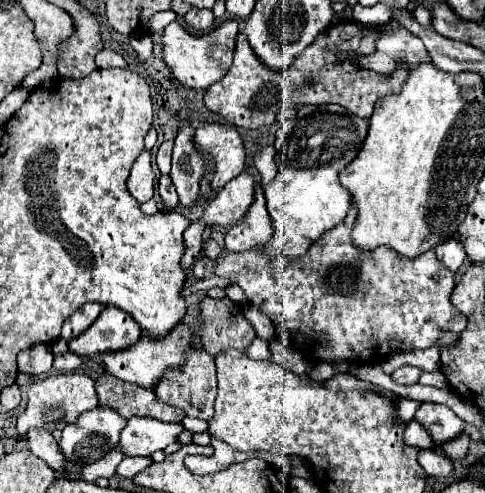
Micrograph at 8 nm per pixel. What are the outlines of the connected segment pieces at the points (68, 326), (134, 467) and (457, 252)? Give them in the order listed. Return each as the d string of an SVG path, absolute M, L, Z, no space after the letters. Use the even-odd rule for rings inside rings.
M85 303L81 309L77 309L65 323L63 323L63 331L61 331L61 337L71 341L75 337L79 337L85 329L89 329L95 319L101 315L101 311L105 309L105 305L99 305L99 303Z
M125 457L125 459L119 463L117 473L119 473L121 477L135 477L139 471L147 469L151 463L153 463L151 457L145 457L145 459L141 459L141 457Z
M459 233L453 237L453 239L447 239L445 243L439 243L435 247L435 253L437 257L451 269L451 271L457 271L461 267L461 263L465 261L465 245L461 243L461 237Z

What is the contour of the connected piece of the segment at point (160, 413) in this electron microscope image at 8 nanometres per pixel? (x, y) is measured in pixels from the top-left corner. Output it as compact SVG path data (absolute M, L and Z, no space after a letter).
M113 375L99 377L95 389L99 395L99 405L117 409L125 419L131 419L133 415L141 415L167 423L181 423L181 419L185 417L181 409L161 403L155 397L153 389L135 387L133 383L125 383Z

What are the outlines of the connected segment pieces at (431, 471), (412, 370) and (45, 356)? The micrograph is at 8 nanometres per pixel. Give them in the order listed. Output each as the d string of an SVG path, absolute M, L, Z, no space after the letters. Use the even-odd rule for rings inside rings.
M423 449L419 453L419 463L425 469L425 473L433 477L451 477L453 473L453 463L445 455L437 455L431 449Z
M403 365L403 367L399 367L397 371L393 371L393 379L395 379L399 385L415 385L415 383L419 383L421 373L423 373L423 369L419 369L419 367Z
M39 343L33 345L25 351L19 353L17 365L21 373L31 373L31 375L45 375L53 369L53 351L51 345Z

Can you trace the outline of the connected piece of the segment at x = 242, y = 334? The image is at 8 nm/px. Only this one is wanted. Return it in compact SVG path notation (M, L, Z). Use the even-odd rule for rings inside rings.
M205 297L201 301L201 341L209 355L219 355L225 349L245 351L255 337L253 325L245 319L241 305L231 299L211 299Z

